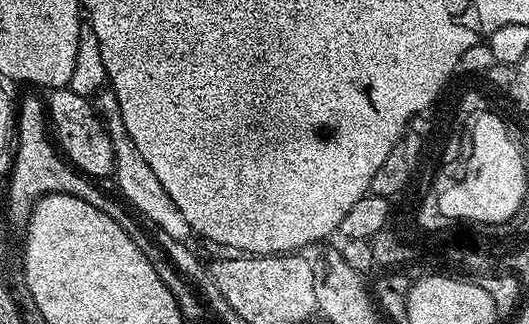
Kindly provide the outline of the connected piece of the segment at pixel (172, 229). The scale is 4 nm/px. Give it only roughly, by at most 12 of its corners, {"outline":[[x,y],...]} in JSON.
{"outline":[[111,87],[94,107],[114,146],[123,203],[172,238],[192,228],[126,134]]}

